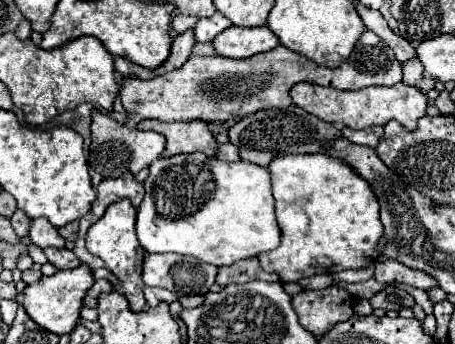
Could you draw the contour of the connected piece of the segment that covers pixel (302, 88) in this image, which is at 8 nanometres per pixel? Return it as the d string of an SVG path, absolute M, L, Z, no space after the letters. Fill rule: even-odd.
M299 82L291 88L291 100L295 106L303 108L305 112L329 122L329 124L341 124L349 128L367 128L377 124L387 124L389 120L401 122L407 130L417 128L417 120L425 116L427 108L427 96L413 86L407 86L403 82L391 86L391 88L361 88L353 92L337 92L335 88L321 88L309 82Z

